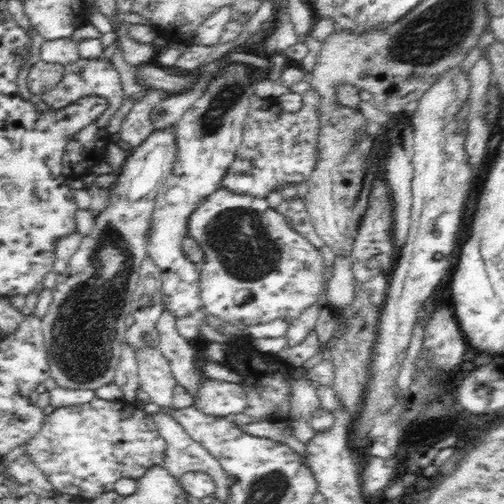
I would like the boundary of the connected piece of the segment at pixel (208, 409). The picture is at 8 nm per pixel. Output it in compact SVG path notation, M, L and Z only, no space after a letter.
M207 379L191 404L206 415L228 417L243 413L248 408L248 397L239 383Z

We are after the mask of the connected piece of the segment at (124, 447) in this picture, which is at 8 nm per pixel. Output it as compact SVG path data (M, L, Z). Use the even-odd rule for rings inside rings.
M94 397L87 404L55 409L45 418L44 427L22 447L32 462L46 476L59 498L66 502L91 500L114 488L132 486L151 466L165 466L168 444L162 437L152 416L142 408L132 408L123 400L104 400Z

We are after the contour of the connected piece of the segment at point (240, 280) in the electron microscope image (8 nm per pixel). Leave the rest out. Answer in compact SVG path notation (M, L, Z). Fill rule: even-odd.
M228 189L216 190L216 194L210 194L189 216L188 236L197 241L205 256L204 262L198 266L201 302L209 313L226 312L214 315L218 316L218 321L250 322L252 318L254 324L259 324L272 320L280 331L298 332L316 312L327 308L324 296L328 280L324 274L329 263L326 264L322 253L294 232L288 222L268 206L266 198L250 196L249 193L234 194Z

